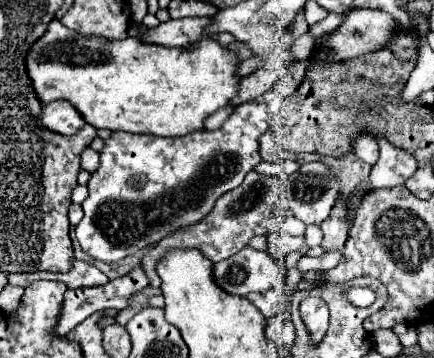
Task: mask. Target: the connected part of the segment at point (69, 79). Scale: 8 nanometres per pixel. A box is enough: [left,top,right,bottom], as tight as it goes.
[27,20,241,136]

